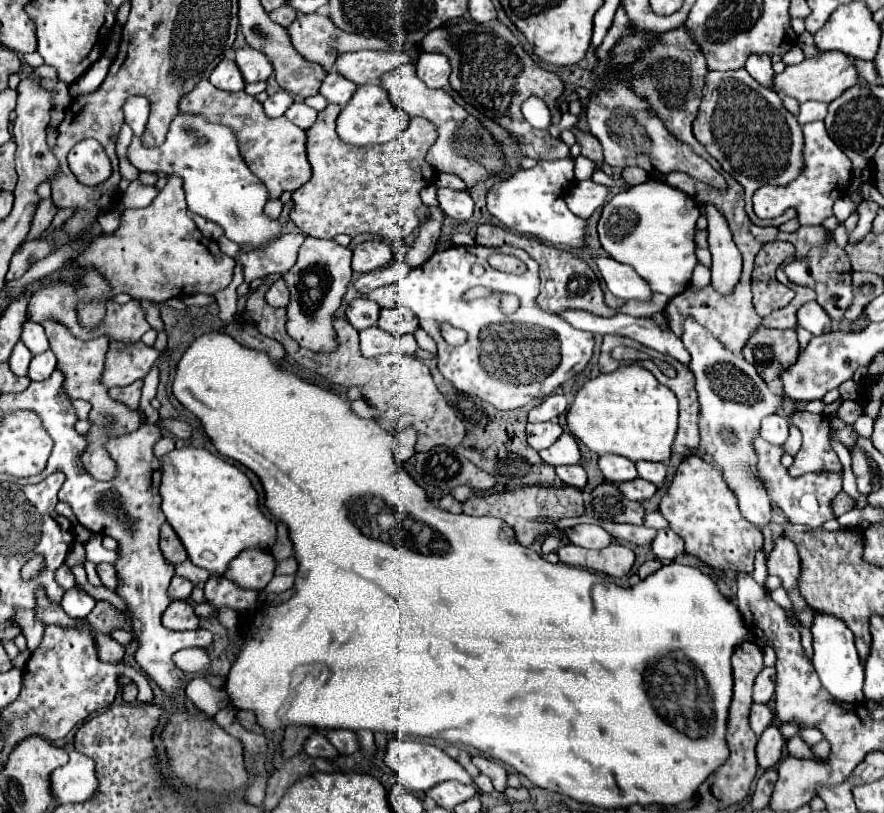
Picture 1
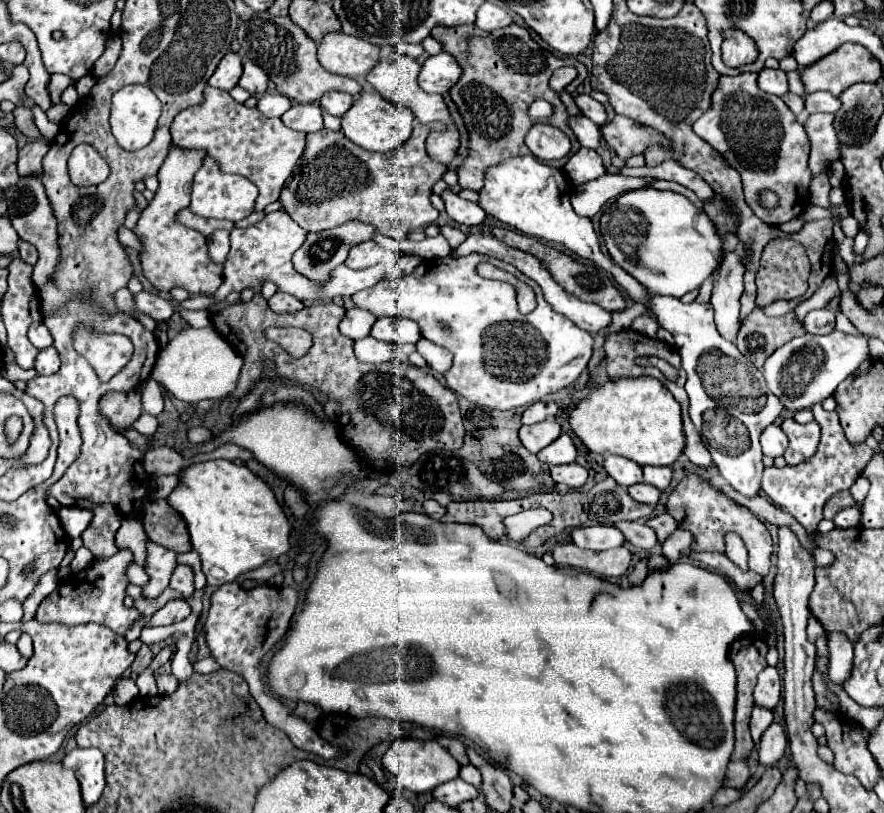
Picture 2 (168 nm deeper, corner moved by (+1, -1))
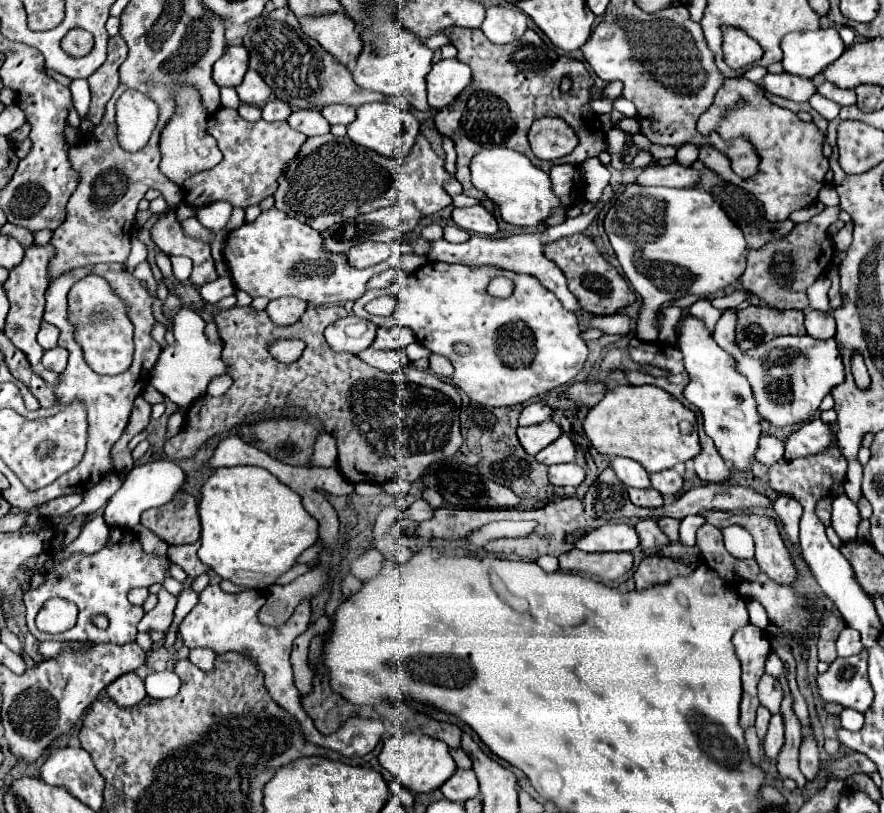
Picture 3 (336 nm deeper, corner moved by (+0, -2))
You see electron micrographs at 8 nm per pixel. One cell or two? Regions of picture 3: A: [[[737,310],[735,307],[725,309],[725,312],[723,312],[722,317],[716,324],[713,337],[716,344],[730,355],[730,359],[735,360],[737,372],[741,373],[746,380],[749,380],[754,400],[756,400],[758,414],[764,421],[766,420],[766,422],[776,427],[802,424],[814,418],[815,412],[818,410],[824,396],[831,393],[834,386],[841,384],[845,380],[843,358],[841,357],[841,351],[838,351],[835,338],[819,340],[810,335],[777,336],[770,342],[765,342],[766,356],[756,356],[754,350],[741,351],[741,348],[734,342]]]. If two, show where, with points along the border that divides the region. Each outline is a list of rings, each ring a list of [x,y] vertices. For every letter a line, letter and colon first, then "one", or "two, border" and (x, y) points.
A: one

